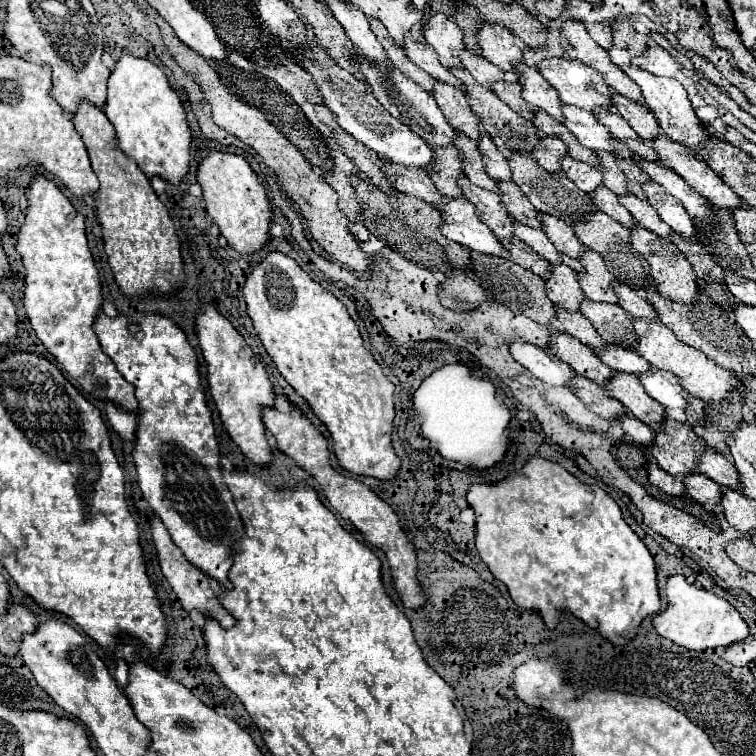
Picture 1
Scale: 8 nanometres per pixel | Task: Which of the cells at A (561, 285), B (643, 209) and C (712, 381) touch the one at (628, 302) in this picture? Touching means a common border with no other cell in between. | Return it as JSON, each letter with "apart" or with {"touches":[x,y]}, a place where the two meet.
{"A":"apart","B":"apart","C":{"touches":[643,317]}}

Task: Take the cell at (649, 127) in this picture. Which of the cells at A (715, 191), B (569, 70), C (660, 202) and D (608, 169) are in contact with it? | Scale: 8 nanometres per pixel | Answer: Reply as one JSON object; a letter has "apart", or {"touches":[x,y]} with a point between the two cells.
{"A":{"touches":[654,136]},"B":{"touches":[611,100]},"C":"apart","D":"apart"}

